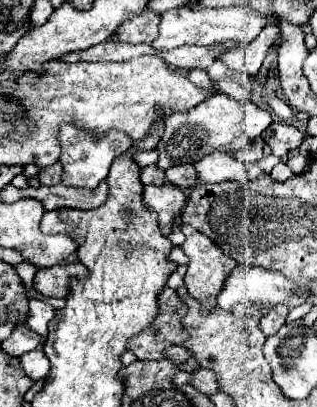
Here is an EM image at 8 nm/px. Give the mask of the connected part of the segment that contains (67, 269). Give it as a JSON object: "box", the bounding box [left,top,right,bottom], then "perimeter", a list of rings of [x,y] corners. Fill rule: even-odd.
{"box":[33,261,87,297],"perimeter":[[[69,261],[69,263],[45,267],[45,269],[37,271],[37,275],[33,279],[33,287],[45,297],[67,297],[69,279],[73,275],[83,279],[87,275],[87,269],[79,261]]]}

